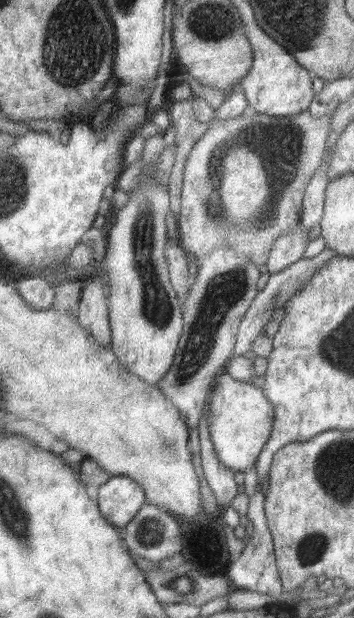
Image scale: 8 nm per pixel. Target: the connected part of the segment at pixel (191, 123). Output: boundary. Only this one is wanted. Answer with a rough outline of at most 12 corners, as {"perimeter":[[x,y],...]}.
{"perimeter":[[192,98],[169,112],[178,157],[171,178],[173,211],[183,212],[184,178],[194,146],[210,126],[198,119]]}

